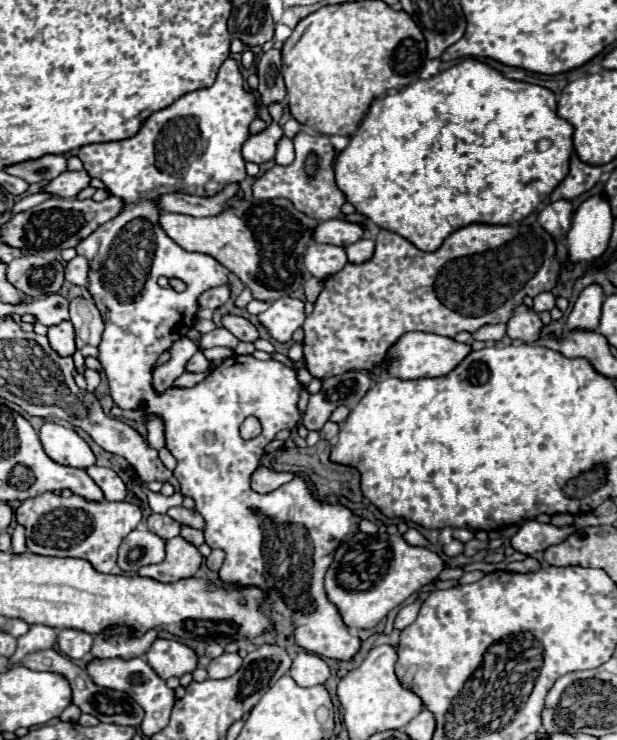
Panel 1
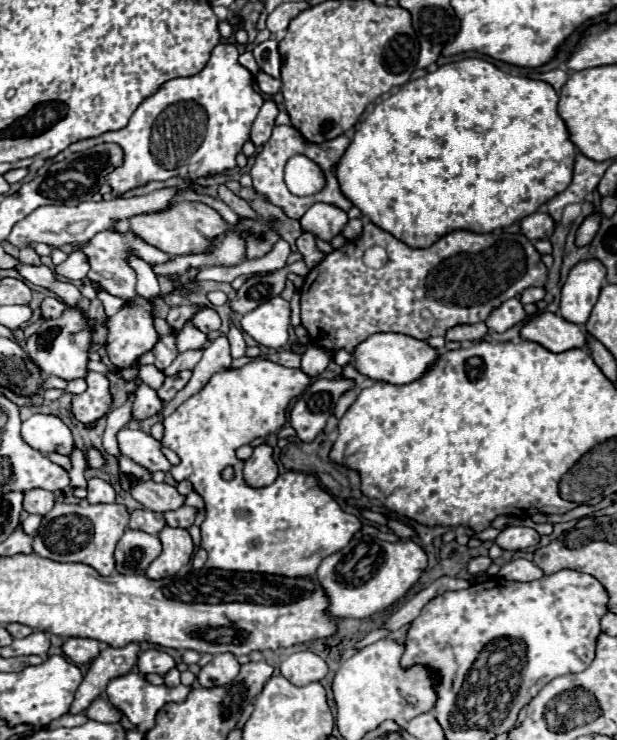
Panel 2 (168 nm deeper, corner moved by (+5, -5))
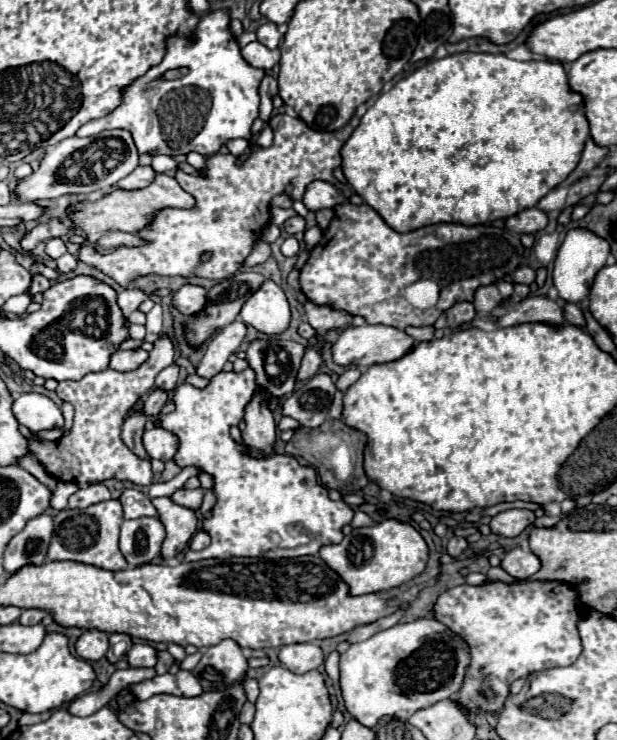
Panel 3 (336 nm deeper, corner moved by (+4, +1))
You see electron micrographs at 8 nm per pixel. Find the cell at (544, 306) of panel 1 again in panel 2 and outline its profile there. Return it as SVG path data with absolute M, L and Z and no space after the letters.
M528 287L526 291L522 291L520 301L522 301L522 303L536 303L536 301L540 301L542 297L544 297L544 289L542 289L542 287Z

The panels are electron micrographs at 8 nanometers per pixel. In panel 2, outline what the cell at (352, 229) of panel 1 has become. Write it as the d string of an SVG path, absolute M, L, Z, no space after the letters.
M314 203L300 219L304 231L312 231L320 235L322 231L322 241L330 241L334 235L338 235L344 225L348 223L346 211L340 207L334 207L330 203Z

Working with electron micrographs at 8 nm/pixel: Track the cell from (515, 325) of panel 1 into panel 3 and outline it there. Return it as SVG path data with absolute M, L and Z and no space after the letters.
M499 281L499 285L489 285L479 289L479 293L475 293L475 309L483 311L483 313L491 313L497 305L501 305L503 301L511 299L513 295L513 283L509 281Z

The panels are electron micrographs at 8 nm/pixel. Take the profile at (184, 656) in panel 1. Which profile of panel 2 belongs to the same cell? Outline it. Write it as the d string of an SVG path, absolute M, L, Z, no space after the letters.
M148 649L148 651L142 651L138 655L138 669L140 673L158 673L158 675L166 675L176 663L174 659L160 651L160 649Z

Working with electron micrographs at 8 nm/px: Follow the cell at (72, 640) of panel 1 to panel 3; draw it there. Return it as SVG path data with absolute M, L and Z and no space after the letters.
M91 629L91 631L85 631L77 641L75 641L75 651L81 659L85 661L97 661L101 657L105 657L109 649L109 643L107 643L107 633L103 631L97 631L97 629Z

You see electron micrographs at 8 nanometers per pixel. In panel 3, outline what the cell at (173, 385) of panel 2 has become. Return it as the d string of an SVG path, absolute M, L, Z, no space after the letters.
M155 387L155 389L151 391L151 395L147 397L145 405L143 405L145 413L147 413L147 415L159 415L161 409L163 409L163 405L167 403L167 399L169 399L169 393L167 393L165 389Z

